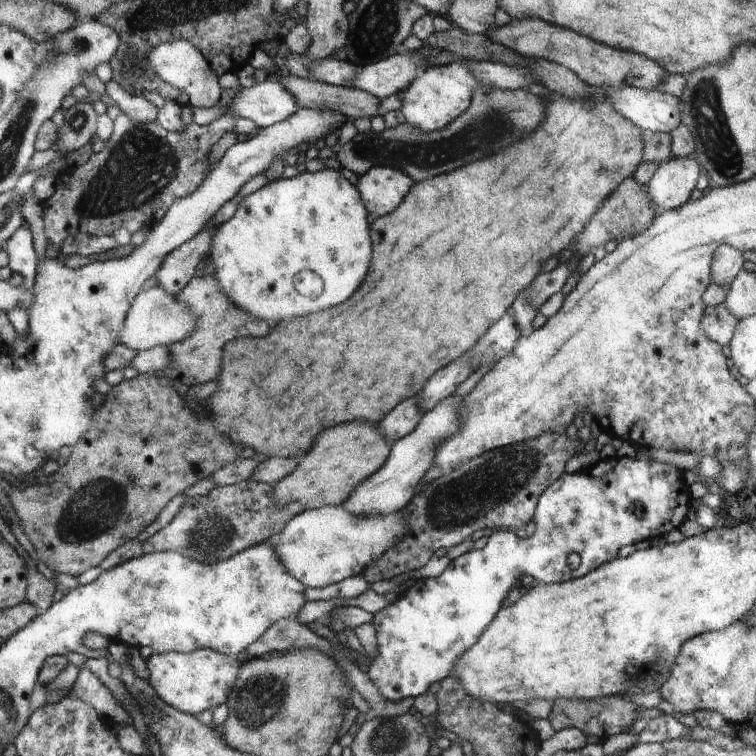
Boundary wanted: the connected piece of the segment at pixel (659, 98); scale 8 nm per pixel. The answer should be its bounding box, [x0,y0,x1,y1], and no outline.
[606,87,681,133]

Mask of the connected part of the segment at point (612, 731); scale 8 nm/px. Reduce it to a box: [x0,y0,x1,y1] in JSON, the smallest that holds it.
[548,695,638,742]

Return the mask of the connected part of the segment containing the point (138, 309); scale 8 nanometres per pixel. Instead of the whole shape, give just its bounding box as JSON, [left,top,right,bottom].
[120,285,198,351]

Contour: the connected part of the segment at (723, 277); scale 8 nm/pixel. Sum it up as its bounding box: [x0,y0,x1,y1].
[711,245,742,286]

